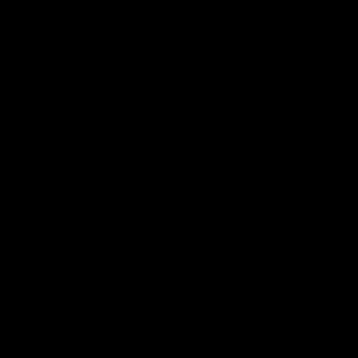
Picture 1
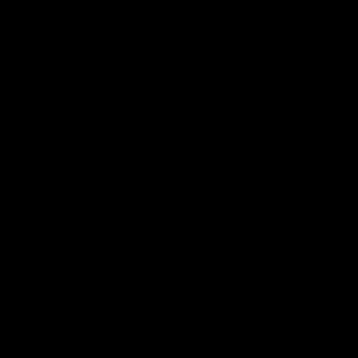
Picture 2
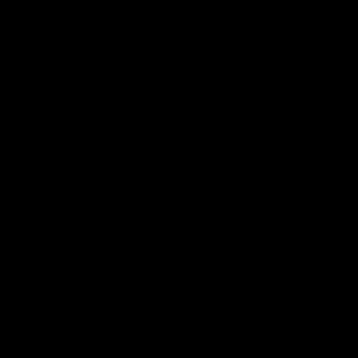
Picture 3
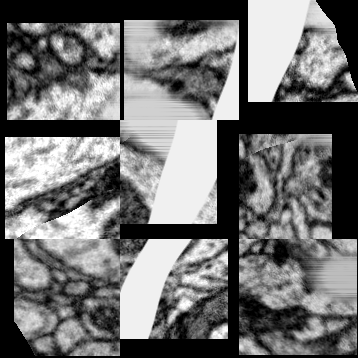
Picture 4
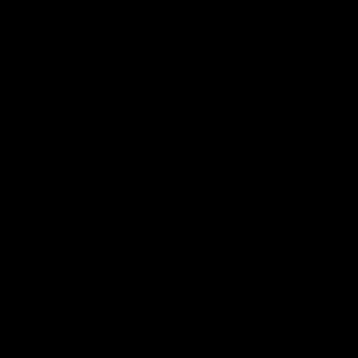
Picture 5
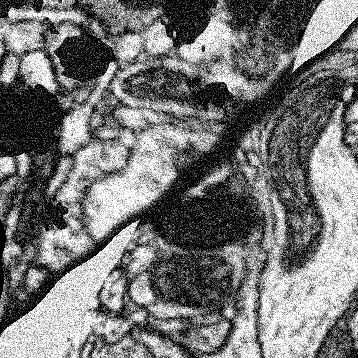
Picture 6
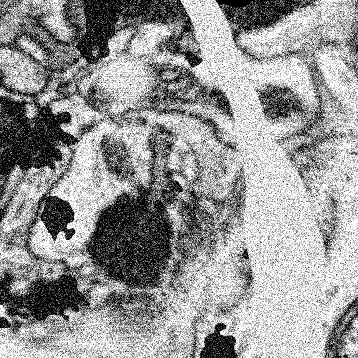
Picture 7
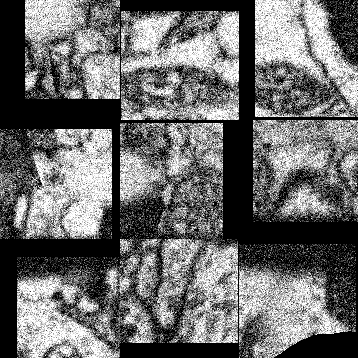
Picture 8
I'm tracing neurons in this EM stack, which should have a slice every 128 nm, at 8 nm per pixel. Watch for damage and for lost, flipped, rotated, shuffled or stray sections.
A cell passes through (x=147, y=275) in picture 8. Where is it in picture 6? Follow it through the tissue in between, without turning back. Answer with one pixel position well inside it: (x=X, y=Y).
(x=209, y=339)

